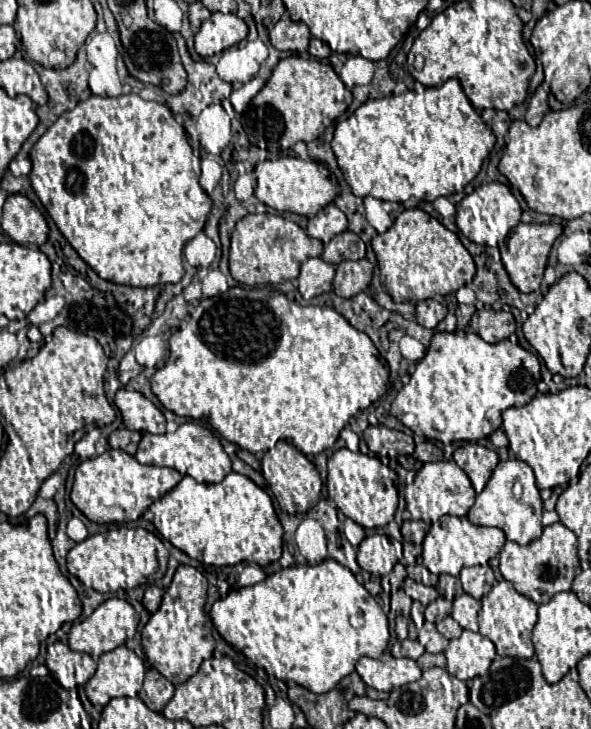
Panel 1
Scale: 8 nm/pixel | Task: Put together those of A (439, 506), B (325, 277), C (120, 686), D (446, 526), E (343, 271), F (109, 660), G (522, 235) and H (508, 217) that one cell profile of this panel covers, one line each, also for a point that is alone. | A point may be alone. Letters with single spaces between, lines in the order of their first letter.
A
B
C F
D
E
G
H

